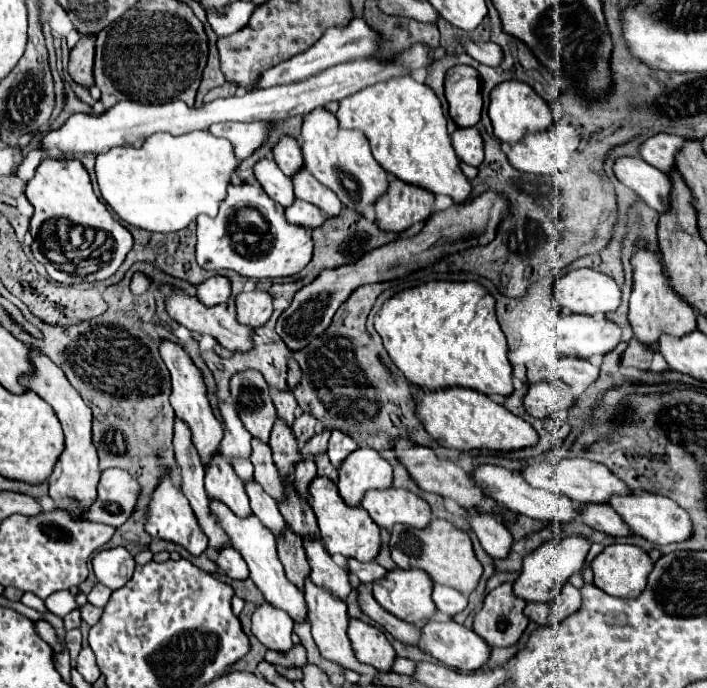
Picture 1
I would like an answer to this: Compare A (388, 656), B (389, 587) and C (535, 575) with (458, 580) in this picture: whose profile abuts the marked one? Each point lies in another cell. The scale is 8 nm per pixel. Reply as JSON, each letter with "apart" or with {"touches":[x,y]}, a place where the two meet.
{"A":"apart","B":{"touches":[419,569]},"C":"apart"}

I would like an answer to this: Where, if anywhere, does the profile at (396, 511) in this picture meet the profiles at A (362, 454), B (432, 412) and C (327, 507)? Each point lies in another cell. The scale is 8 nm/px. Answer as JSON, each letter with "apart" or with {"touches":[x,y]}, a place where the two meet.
{"A":{"touches":[370,489]},"B":"apart","C":{"touches":[370,516]}}

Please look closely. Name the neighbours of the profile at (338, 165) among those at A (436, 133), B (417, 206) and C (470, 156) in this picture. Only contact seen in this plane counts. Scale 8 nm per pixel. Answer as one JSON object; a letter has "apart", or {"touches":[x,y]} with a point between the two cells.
{"A":{"touches":[367,143]},"B":{"touches":[385,192]},"C":"apart"}

